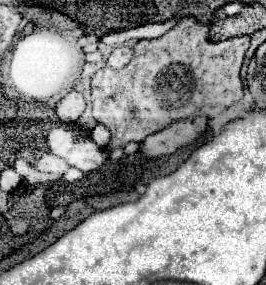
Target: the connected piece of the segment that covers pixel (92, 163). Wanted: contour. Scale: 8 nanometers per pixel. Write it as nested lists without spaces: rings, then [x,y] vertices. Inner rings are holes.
[[[182,19],[158,39],[140,39],[132,47],[134,59],[124,69],[114,71],[102,67],[92,77],[94,119],[108,127],[110,143],[104,149],[99,148],[94,141],[77,140],[67,127],[56,127],[48,133],[50,153],[66,159],[76,169],[90,173],[105,163],[112,149],[124,147],[132,141],[142,143],[150,133],[162,131],[172,121],[188,117],[218,117],[244,95],[240,69],[248,45],[248,35],[212,43],[208,41],[206,25],[200,25],[194,19]],[[146,123],[156,127],[146,127]]]

